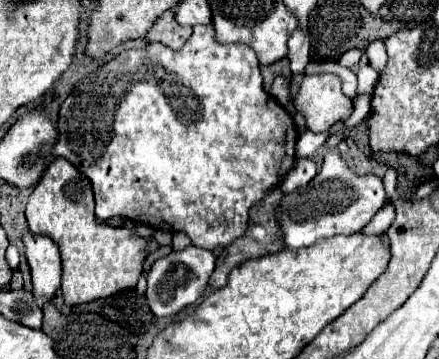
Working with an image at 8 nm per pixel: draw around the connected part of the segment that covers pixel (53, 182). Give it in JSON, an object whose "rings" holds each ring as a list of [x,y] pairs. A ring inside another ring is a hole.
{"rings":[[[55,158],[27,202],[27,224],[33,234],[43,234],[59,246],[63,262],[63,300],[67,306],[93,302],[113,296],[121,290],[137,286],[143,272],[147,242],[133,234],[135,222],[121,228],[99,224],[93,218],[93,190],[87,176],[83,176],[71,162]]]}

